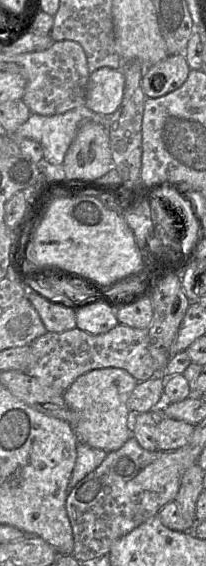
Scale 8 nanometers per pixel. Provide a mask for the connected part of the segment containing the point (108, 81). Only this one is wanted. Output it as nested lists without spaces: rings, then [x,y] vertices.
[[[102,67],[89,76],[85,105],[95,113],[112,115],[123,100],[124,88],[122,70]]]

